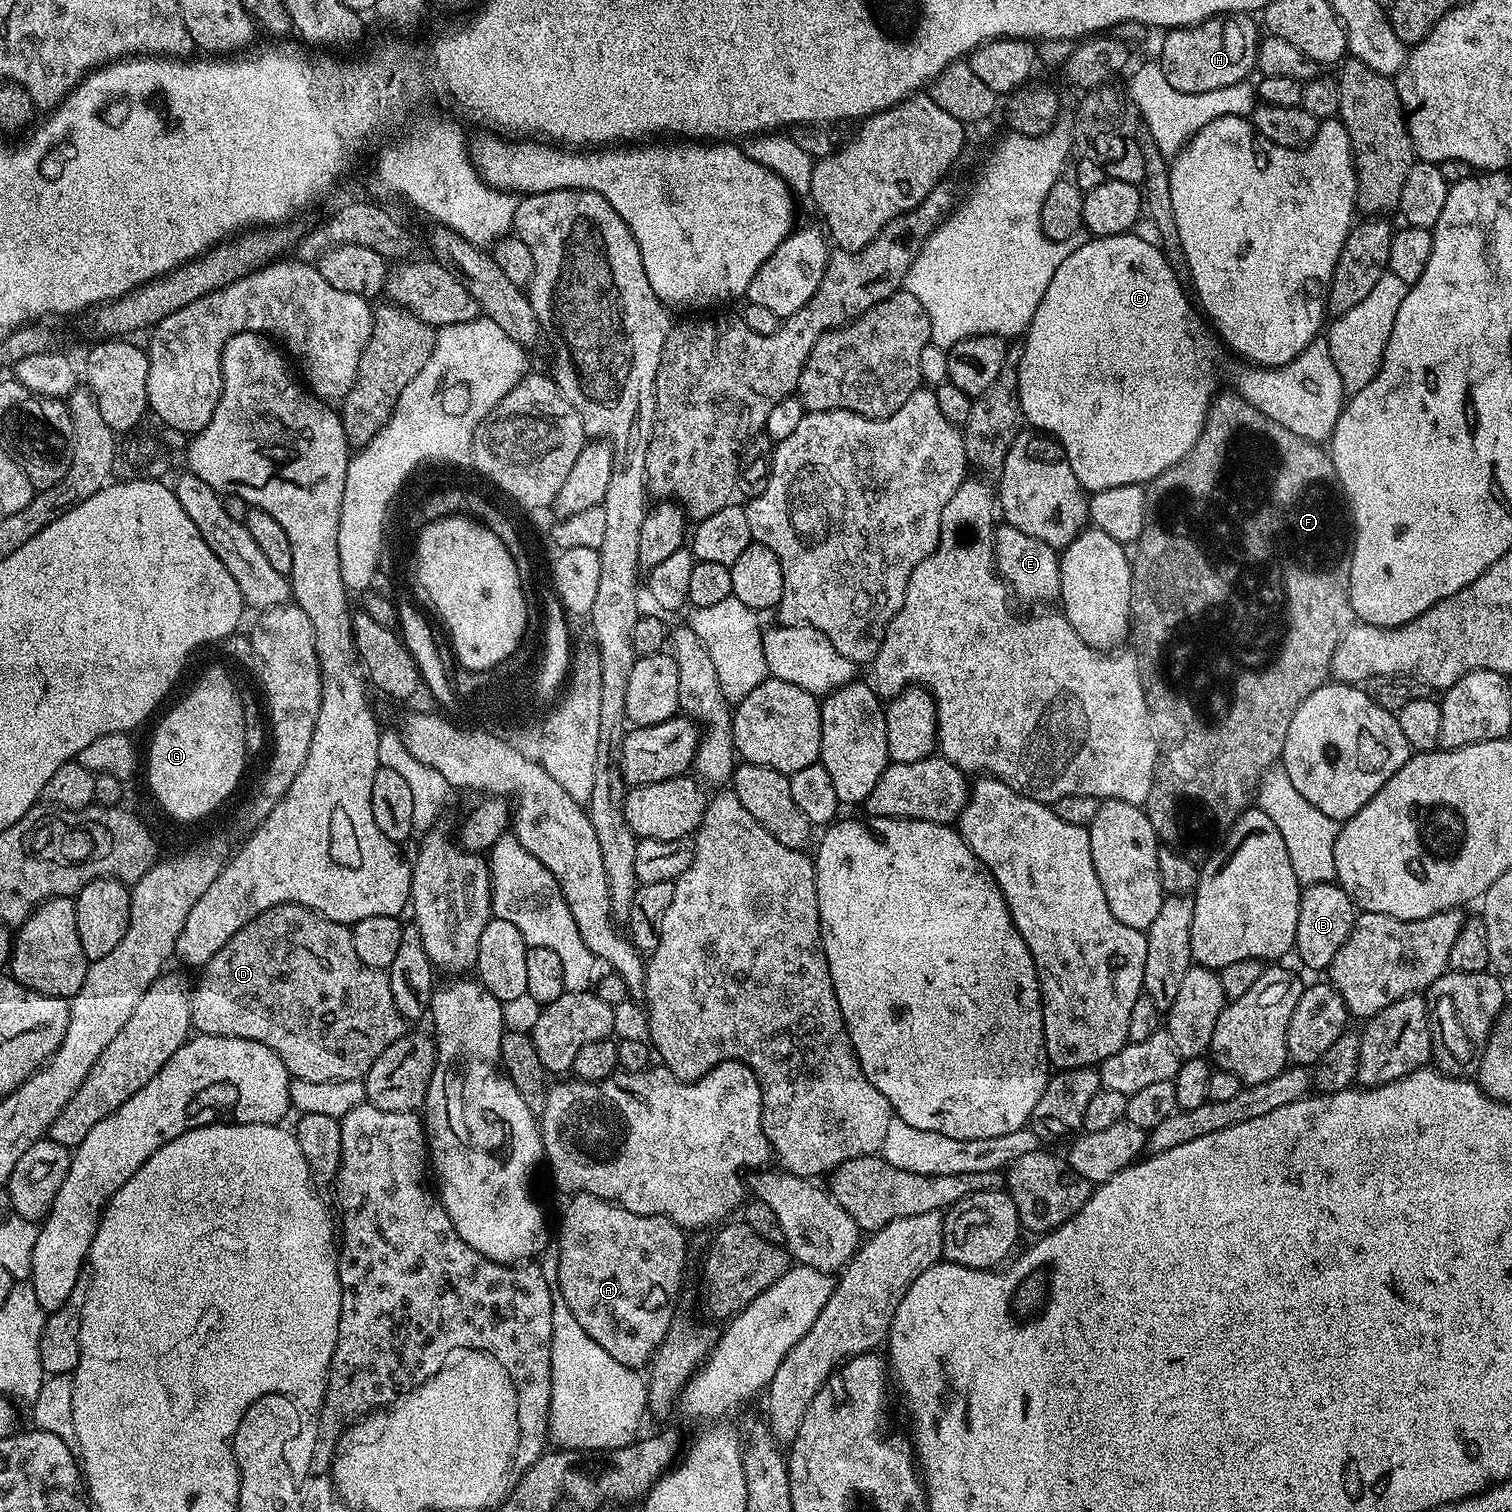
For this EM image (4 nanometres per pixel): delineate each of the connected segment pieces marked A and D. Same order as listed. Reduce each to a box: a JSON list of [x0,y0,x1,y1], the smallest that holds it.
[[556,1192,685,1370],[191,904,406,1082]]

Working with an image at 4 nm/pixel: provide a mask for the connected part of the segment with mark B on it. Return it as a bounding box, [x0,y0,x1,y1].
[1294,883,1358,969]

